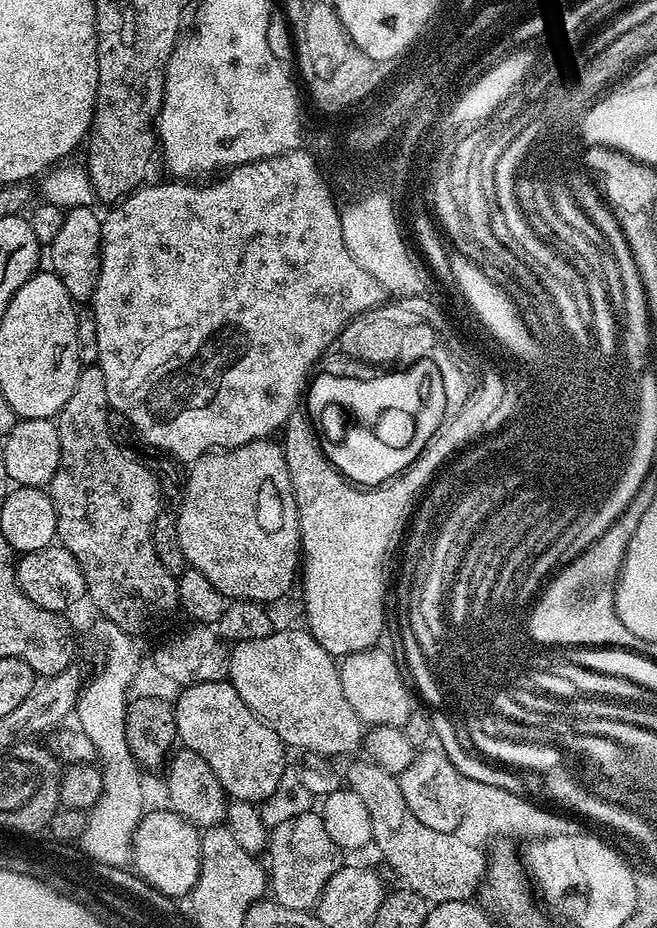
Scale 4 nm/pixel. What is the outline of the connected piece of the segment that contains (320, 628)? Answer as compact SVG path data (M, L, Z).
M307 411L290 414L282 429L282 447L286 466L296 499L300 519L300 547L302 549L302 584L304 580L304 616L308 619L307 631L334 658L343 658L373 647L384 632L384 573L385 553L396 540L404 516L412 502L412 492L421 485L420 469L408 468L400 475L396 488L379 486L353 486L324 456L320 438L312 426Z

